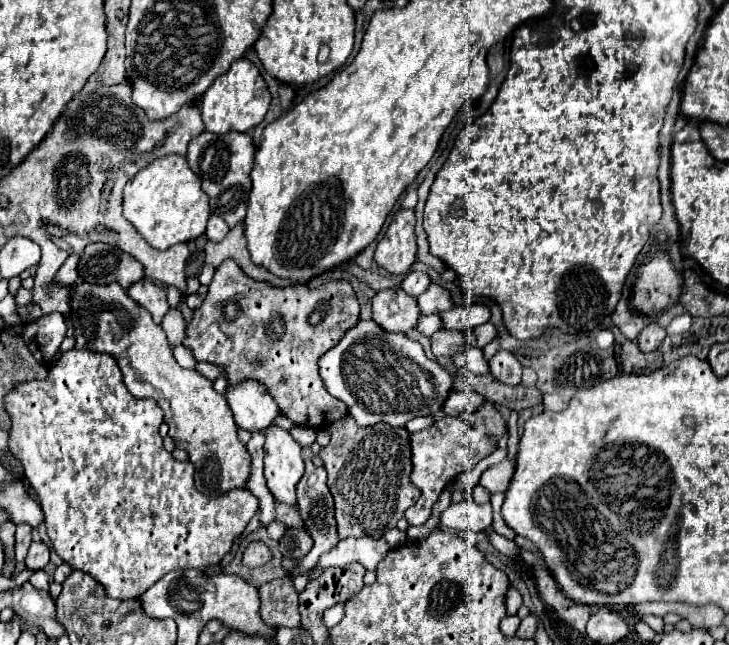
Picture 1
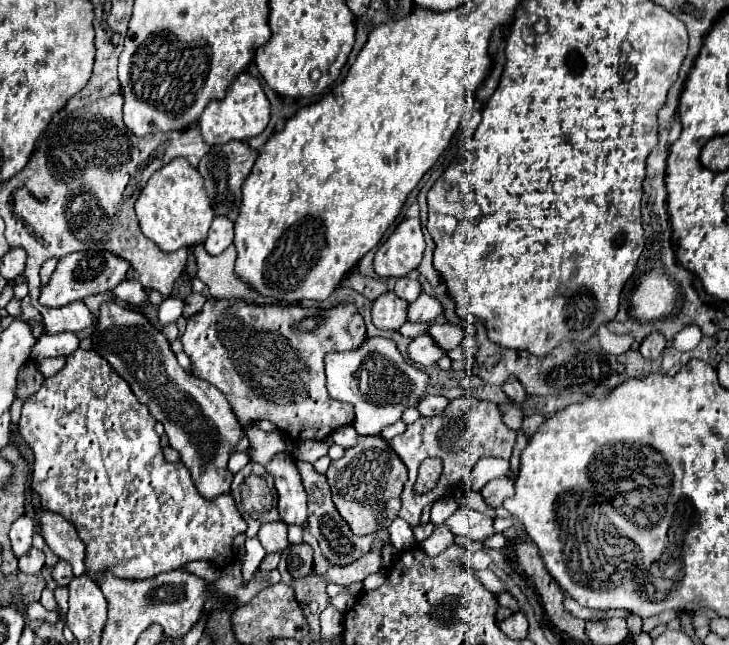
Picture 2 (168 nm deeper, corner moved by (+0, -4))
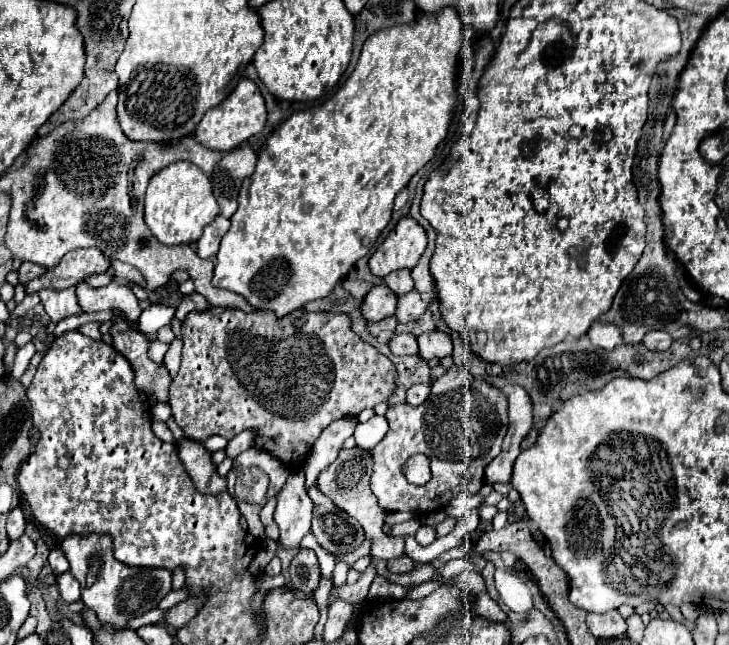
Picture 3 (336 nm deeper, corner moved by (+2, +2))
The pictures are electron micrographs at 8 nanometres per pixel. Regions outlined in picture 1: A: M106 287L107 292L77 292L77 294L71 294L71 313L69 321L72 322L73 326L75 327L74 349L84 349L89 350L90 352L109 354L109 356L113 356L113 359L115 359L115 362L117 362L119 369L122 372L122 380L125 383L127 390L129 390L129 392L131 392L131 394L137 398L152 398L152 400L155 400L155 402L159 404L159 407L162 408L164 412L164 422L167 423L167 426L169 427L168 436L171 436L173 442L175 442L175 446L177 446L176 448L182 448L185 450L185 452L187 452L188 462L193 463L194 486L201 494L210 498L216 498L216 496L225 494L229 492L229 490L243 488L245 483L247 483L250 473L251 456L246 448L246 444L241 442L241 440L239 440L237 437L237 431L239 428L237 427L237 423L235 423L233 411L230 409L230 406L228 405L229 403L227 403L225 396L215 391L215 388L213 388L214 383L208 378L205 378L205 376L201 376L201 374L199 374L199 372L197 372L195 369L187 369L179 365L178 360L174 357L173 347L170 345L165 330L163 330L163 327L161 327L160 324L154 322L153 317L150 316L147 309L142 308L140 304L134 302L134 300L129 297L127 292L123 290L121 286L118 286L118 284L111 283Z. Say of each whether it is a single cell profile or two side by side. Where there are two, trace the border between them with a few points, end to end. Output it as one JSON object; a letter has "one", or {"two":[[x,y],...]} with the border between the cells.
{"A":"one"}

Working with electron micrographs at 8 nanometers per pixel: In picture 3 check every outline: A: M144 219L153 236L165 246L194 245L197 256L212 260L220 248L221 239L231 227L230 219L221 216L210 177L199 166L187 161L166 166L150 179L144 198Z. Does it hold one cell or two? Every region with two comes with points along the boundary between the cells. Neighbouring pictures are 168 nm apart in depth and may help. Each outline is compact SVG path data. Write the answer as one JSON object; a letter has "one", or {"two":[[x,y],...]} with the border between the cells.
{"A":{"two":[[220,213],[202,230],[201,235],[193,244]]}}

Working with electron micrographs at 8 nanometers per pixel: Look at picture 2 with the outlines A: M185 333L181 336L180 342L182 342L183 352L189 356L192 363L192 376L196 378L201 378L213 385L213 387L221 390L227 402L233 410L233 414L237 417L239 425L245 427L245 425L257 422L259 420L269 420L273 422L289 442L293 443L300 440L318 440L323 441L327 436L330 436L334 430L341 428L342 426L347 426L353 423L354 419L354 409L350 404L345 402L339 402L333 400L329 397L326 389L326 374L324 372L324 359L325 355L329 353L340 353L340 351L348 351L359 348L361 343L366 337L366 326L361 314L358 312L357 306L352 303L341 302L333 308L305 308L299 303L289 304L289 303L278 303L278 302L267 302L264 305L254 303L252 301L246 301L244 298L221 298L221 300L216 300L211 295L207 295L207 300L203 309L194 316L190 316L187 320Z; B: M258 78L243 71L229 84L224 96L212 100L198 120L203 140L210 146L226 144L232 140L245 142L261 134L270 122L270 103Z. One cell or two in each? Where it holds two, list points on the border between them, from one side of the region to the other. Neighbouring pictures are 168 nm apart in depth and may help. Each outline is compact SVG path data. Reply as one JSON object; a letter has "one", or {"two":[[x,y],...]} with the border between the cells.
{"A":"one","B":"one"}

